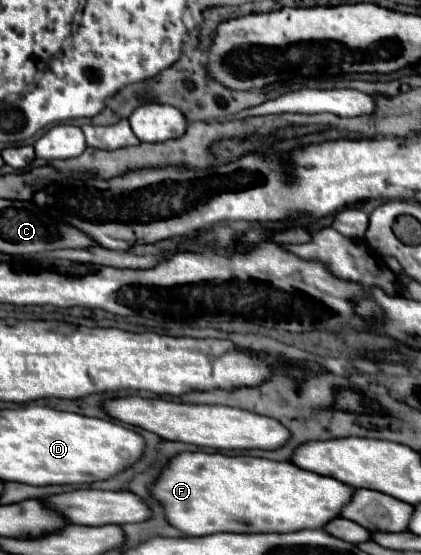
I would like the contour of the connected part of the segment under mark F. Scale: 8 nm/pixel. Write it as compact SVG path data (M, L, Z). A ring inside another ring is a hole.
M195 451L195 453L181 453L177 457L173 457L169 461L169 467L161 473L161 479L151 487L151 495L157 497L165 505L167 521L173 527L177 527L179 531L183 531L185 535L201 537L201 535L221 533L221 531L229 531L229 533L271 533L271 531L273 533L291 533L291 531L301 531L301 529L323 529L329 521L341 517L341 505L345 505L345 501L349 501L349 497L353 497L353 487L349 487L345 483L339 483L337 479L331 479L331 477L325 477L325 475L317 475L313 471L305 471L305 469L301 469L295 463L289 463L289 461L277 463L277 461L249 457L249 455L223 455L223 453Z

